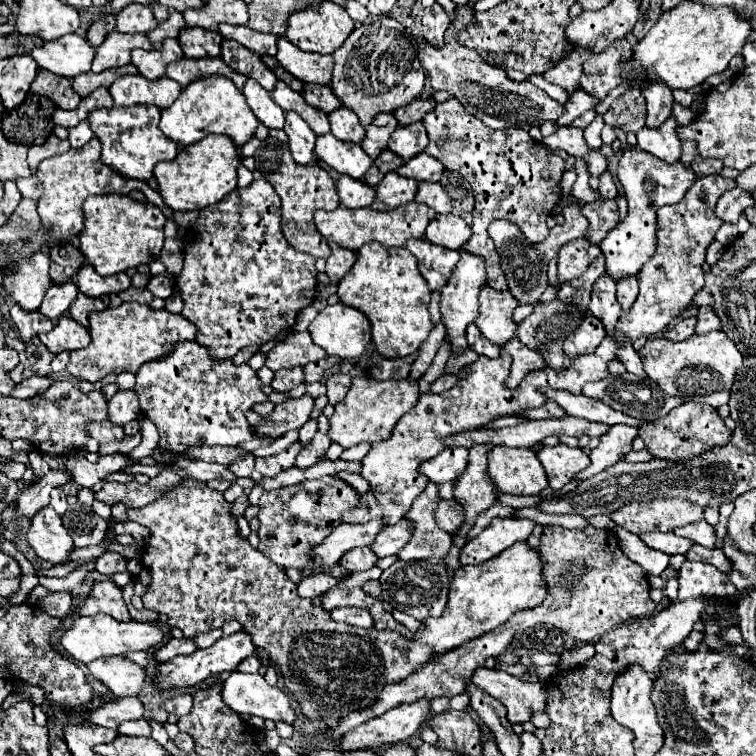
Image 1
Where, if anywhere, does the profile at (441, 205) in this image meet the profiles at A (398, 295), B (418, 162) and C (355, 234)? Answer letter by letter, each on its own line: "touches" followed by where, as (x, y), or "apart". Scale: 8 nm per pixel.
A: apart
B: touches (429, 181)
C: touches (422, 202)

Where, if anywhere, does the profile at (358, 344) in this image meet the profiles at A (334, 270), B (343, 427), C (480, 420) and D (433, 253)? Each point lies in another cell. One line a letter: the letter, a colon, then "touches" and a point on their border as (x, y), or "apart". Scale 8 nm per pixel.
A: apart
B: apart
C: apart
D: apart

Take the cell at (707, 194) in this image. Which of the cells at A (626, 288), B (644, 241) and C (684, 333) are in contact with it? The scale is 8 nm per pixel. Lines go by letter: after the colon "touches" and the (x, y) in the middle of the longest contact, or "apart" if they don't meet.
A: touches (636, 295)
B: touches (656, 223)
C: touches (671, 325)

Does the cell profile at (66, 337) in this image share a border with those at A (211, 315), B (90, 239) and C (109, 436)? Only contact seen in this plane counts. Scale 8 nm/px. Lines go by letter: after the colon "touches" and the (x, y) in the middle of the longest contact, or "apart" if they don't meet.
A: apart
B: apart
C: apart

